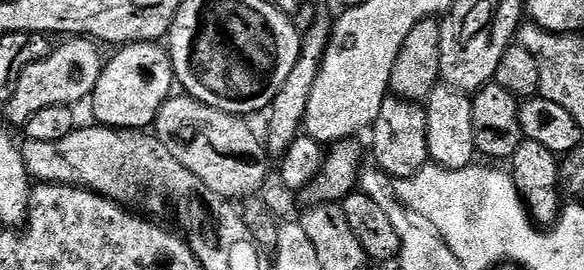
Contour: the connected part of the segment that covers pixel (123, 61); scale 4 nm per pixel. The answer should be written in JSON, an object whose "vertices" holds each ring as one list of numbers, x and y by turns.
{"vertices":[[133,39,117,48,120,49,109,60,107,57,103,61,100,75,95,78,91,85,90,106,98,106,98,110,90,110,91,115,104,126,133,130,147,129,149,127,147,124,151,120,155,121,159,115,160,108,154,102,154,96,148,104,144,104,140,108,136,104,130,104,130,108,122,108,124,106,124,102,122,102,124,90,134,94,136,92,136,76,152,76,152,56,165,56,168,49,163,43,157,42,155,39]]}

